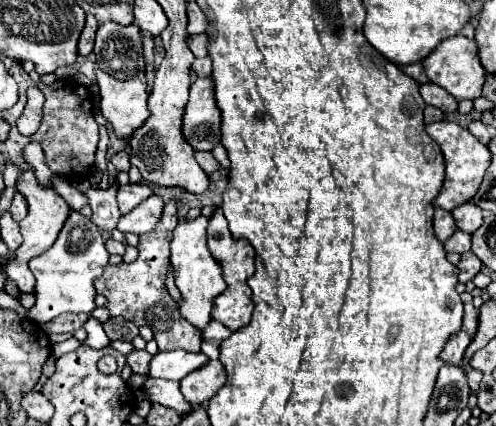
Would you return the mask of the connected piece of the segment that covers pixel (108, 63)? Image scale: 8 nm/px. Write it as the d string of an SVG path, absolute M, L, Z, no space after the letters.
M103 23L97 29L95 49L93 49L97 61L95 61L95 73L97 83L101 87L101 113L111 123L115 135L123 141L129 141L129 137L143 125L143 121L149 117L147 109L147 83L145 83L145 59L141 49L141 31L137 25L117 25L117 23Z

